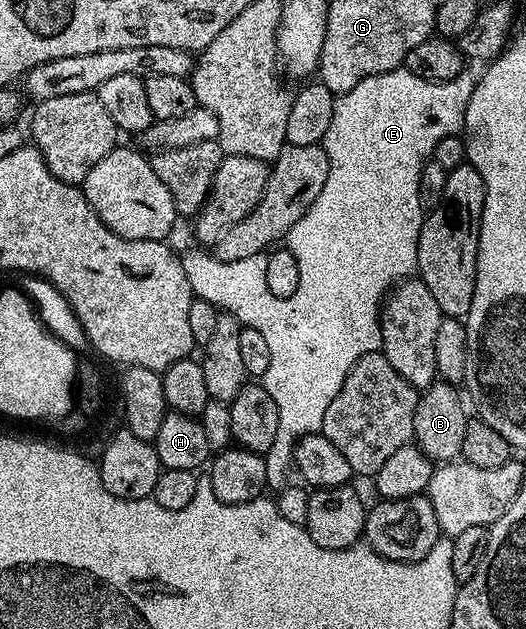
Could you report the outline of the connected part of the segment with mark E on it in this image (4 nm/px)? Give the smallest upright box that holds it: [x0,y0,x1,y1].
[180,66,477,490]

